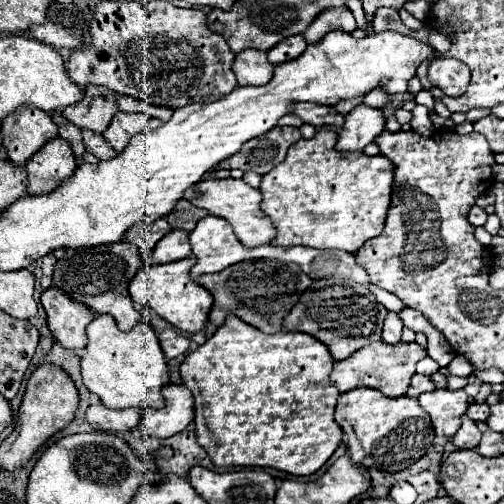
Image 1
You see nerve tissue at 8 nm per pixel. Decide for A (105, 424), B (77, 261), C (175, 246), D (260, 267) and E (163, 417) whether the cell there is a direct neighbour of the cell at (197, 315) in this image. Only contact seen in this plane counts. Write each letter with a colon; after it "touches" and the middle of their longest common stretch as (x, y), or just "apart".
A: apart
B: touches (130, 282)
C: touches (174, 260)
D: touches (209, 293)
E: apart

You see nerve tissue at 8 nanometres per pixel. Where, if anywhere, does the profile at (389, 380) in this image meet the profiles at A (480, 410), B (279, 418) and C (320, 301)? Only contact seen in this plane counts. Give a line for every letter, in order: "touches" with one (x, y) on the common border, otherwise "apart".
A: apart
B: touches (330, 379)
C: touches (357, 350)

